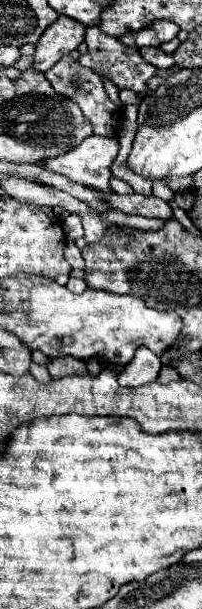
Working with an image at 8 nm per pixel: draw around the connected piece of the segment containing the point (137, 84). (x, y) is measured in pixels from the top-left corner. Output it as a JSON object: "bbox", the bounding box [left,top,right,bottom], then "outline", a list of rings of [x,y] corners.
{"bbox":[80,27,156,95],"outline":[[[88,27],[86,29],[86,45],[88,45],[88,51],[80,55],[80,65],[82,67],[88,67],[104,77],[108,77],[118,89],[130,89],[134,93],[144,93],[144,95],[150,95],[150,89],[148,89],[148,81],[156,75],[156,67],[152,67],[144,57],[142,53],[136,49],[136,47],[126,47],[122,45],[116,37],[112,35],[106,35],[102,33],[98,27]]]}

